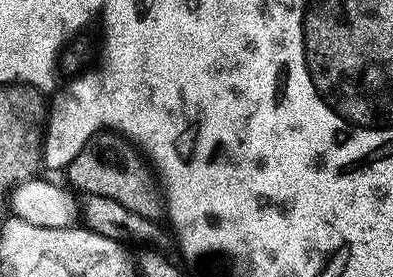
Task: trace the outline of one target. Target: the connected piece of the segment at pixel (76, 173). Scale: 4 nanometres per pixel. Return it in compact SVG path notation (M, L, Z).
M113 132L97 134L83 150L77 151L69 162L71 182L69 185L79 195L114 200L116 204L128 208L128 212L136 216L155 220L163 217L164 195L160 189L159 179L138 147L126 141L122 135Z

